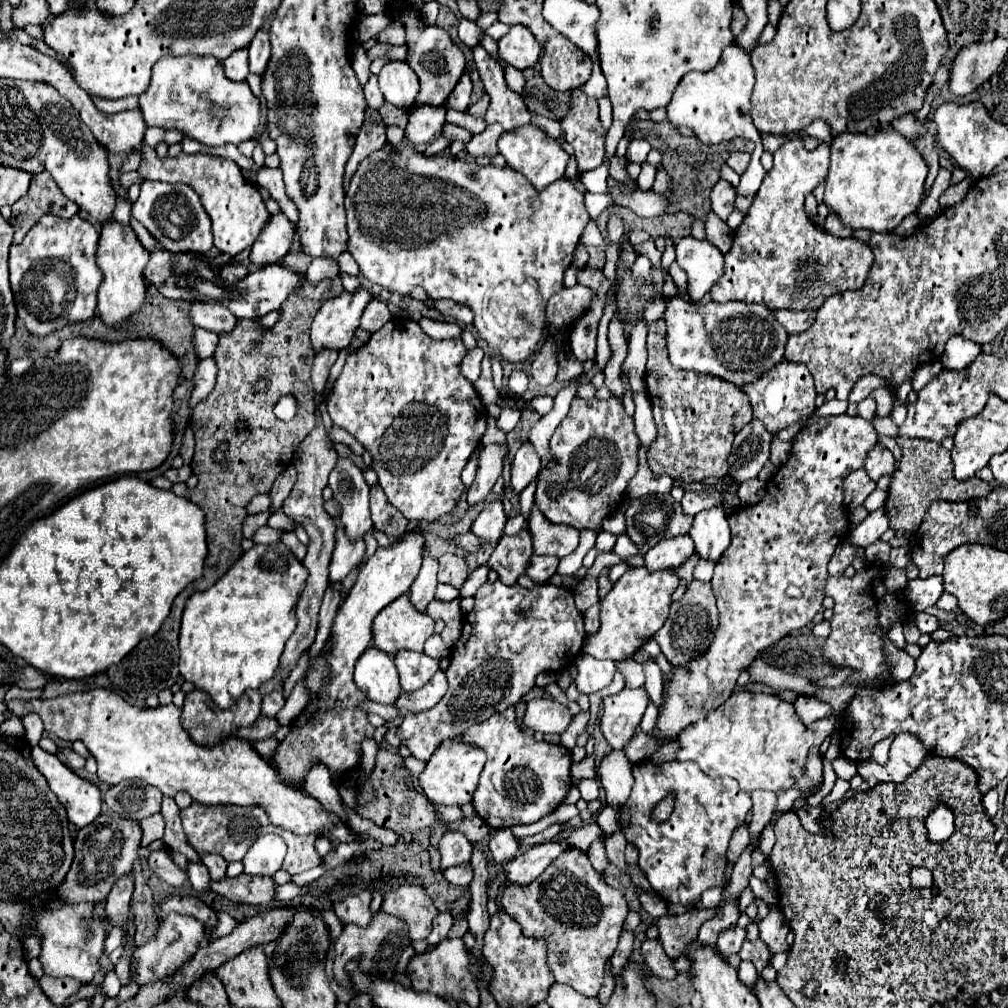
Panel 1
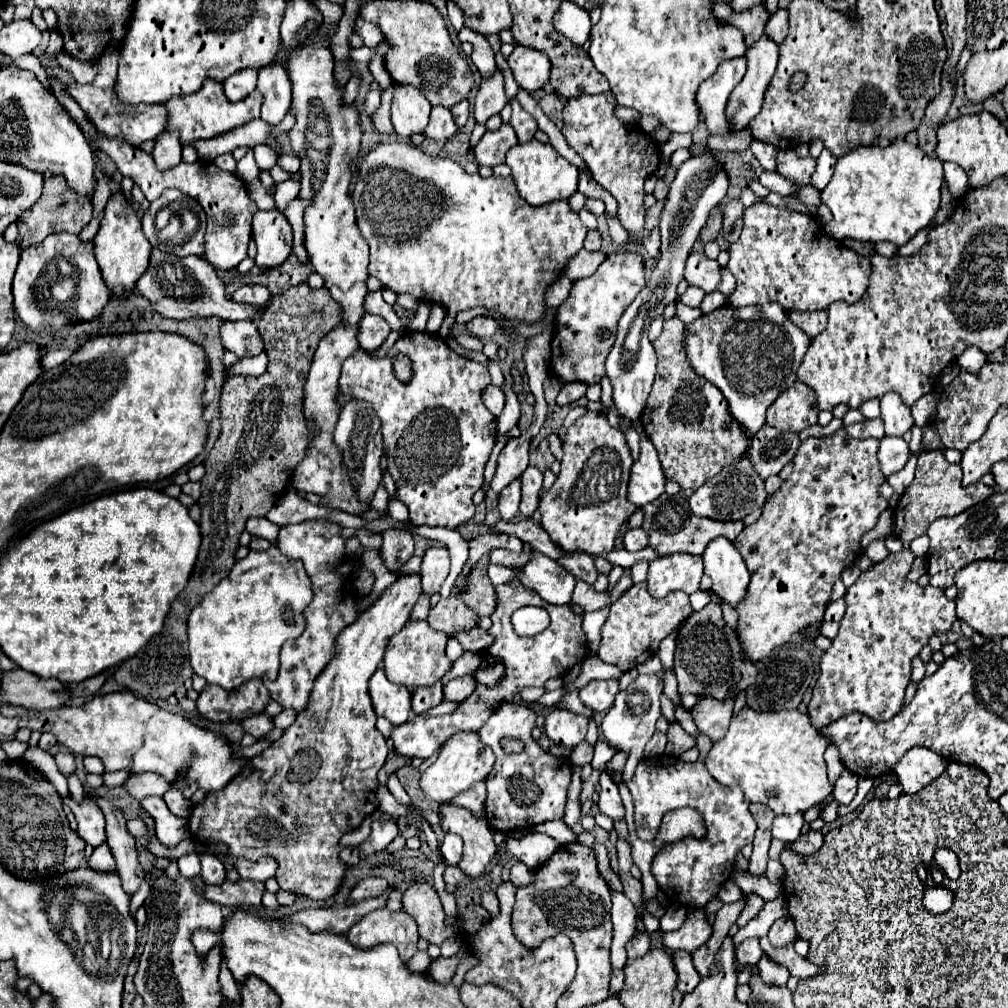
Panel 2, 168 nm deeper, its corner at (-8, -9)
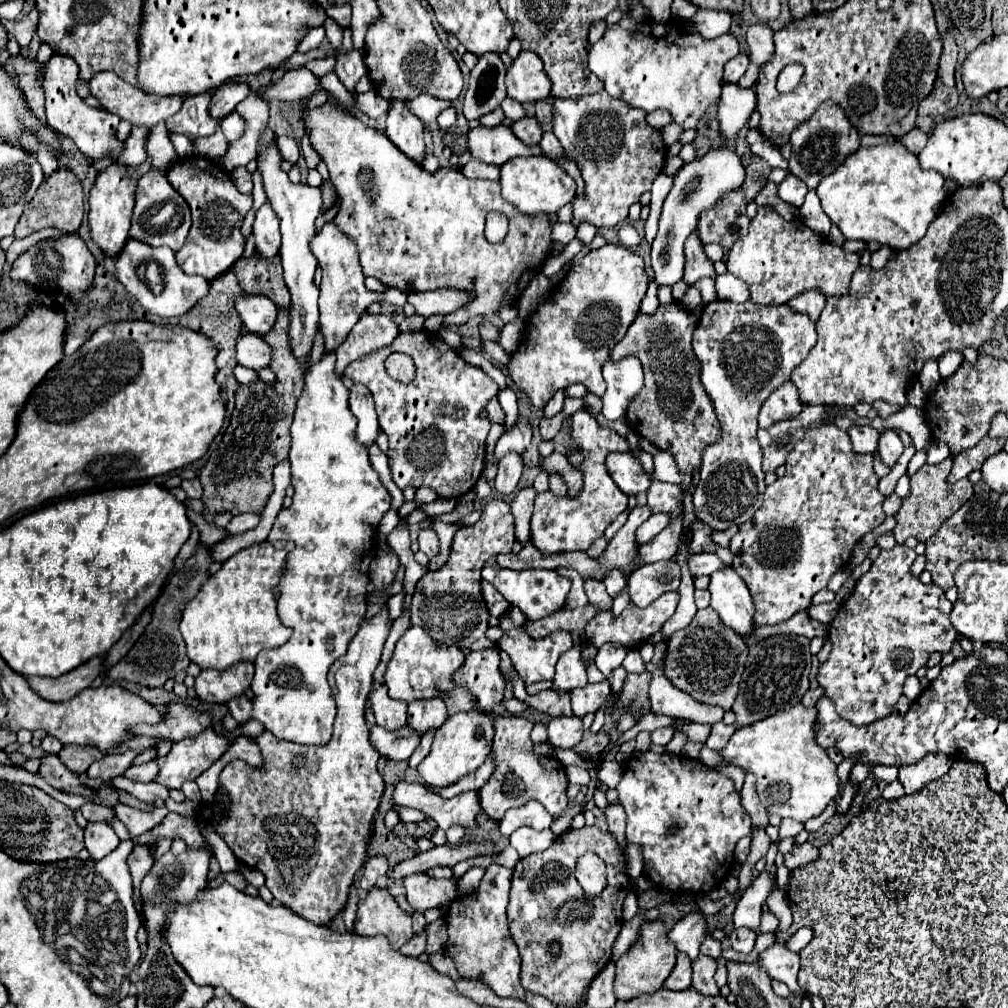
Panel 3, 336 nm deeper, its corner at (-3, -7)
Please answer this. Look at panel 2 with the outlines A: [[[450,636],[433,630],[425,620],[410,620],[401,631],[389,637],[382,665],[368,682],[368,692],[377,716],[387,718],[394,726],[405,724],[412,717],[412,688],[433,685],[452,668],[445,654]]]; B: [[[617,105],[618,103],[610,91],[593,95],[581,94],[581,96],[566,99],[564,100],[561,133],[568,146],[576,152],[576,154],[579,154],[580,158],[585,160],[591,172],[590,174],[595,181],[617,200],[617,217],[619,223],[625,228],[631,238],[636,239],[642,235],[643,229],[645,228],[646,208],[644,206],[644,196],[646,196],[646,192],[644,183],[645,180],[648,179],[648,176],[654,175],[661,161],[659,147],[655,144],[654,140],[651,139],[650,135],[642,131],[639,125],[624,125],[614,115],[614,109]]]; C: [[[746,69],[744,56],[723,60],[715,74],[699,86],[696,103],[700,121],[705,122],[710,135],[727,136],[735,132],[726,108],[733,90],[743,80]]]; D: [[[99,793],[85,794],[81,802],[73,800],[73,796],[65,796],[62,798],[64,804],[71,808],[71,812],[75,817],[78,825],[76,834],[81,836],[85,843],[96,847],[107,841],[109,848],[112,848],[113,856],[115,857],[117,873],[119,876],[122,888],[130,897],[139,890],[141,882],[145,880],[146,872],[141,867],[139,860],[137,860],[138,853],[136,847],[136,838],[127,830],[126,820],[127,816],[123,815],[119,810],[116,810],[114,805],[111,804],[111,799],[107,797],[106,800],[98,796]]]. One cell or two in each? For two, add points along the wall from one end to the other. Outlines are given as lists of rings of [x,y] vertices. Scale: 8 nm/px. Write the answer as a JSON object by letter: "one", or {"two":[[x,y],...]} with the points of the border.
{"A":{"two":[[381,665],[384,674],[389,679],[402,683],[410,690]]},"B":"one","C":"one","D":{"two":[[91,794],[91,797],[104,816],[106,840]]}}

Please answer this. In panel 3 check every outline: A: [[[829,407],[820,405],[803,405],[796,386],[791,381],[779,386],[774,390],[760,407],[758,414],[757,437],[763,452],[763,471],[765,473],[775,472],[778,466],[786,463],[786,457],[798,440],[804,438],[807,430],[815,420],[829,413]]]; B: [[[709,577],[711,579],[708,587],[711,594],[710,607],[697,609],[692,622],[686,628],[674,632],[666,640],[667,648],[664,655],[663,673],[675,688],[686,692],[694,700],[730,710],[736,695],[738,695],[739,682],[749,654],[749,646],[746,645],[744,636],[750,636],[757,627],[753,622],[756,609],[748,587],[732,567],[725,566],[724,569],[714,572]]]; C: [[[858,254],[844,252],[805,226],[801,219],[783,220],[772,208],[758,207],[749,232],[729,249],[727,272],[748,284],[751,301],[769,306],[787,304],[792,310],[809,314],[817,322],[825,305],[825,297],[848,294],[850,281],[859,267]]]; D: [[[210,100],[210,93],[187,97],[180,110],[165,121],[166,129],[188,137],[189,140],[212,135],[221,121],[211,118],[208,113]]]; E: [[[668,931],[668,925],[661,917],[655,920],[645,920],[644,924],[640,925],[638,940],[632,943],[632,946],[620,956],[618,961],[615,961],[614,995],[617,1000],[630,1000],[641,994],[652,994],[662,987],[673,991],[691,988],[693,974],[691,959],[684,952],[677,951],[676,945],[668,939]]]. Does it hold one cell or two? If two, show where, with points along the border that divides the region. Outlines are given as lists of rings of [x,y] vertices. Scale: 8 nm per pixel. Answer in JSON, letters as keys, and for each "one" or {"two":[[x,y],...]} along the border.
{"A":{"two":[[803,405],[796,415],[775,421],[767,428],[758,429]]},"B":{"two":[[710,606],[719,618],[743,639]]},"C":{"two":[[824,297],[817,289],[811,288],[798,293],[786,303]]},"D":"one","E":{"two":[[677,951],[675,964],[663,981],[663,986]]}}

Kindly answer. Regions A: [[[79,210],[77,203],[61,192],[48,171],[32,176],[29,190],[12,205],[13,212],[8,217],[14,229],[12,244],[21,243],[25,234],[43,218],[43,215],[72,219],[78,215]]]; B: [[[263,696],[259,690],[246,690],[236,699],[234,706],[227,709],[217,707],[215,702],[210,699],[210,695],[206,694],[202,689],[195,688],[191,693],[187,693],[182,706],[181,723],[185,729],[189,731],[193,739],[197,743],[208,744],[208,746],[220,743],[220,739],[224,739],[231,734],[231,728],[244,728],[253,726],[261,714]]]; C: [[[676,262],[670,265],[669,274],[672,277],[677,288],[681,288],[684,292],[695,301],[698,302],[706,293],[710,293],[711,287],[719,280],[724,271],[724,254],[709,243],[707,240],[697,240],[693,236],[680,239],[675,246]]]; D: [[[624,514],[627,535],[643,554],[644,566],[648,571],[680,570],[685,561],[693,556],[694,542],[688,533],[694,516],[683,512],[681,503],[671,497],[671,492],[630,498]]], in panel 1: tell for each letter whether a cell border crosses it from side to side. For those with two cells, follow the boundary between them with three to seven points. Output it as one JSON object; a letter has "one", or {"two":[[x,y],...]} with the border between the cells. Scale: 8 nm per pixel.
{"A":"one","B":"one","C":{"two":[[676,261],[686,275],[686,290]]},"D":{"two":[[687,534],[663,538],[643,554]]}}

